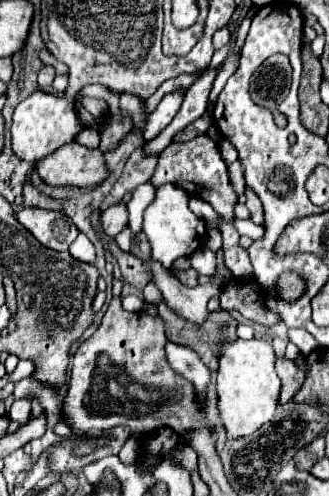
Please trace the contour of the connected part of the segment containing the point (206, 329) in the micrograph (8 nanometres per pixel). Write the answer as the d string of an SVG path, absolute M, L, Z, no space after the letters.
M159 303L157 309L161 319L165 321L167 339L193 347L201 357L201 361L211 371L217 371L217 361L221 351L219 347L237 341L237 321L233 319L233 315L225 309L217 309L209 313L205 323L193 325L191 321L177 317L165 303Z

